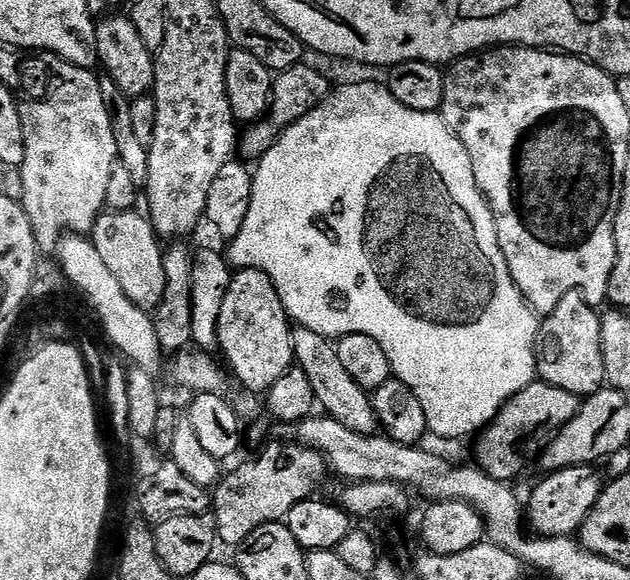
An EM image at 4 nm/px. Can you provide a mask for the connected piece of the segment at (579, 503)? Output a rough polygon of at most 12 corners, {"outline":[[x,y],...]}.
{"outline":[[595,465],[543,475],[528,500],[540,536],[574,536],[596,506]]}

